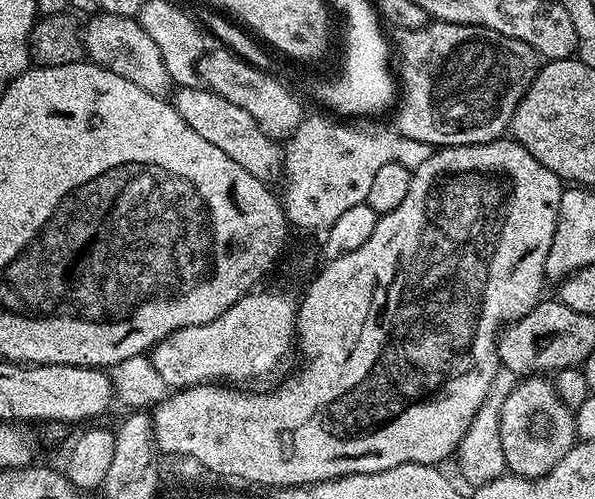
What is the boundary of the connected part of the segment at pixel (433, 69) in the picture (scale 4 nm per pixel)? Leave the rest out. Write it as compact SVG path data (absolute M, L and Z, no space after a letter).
M442 22L399 32L397 38L401 95L395 131L441 148L484 144L508 135L513 110L541 67L541 57L525 42L481 26Z

